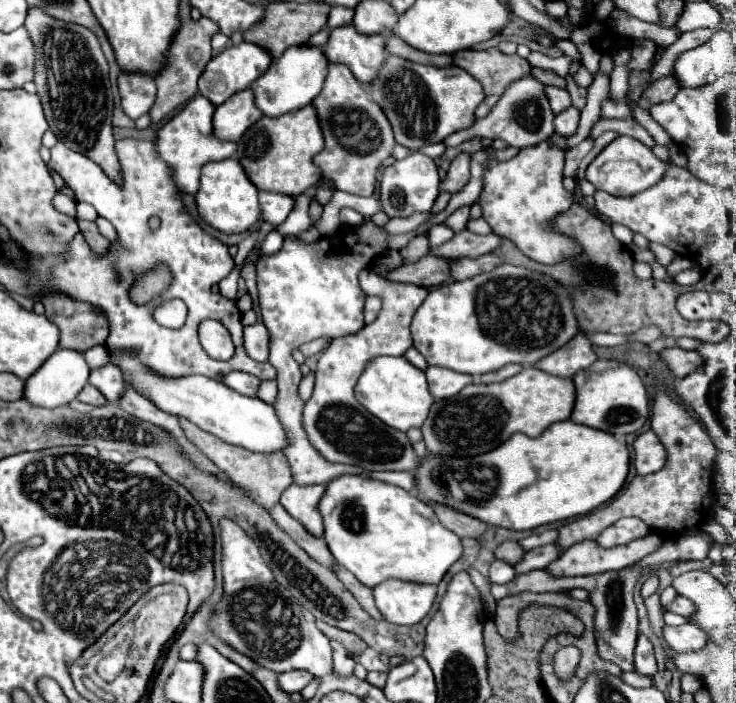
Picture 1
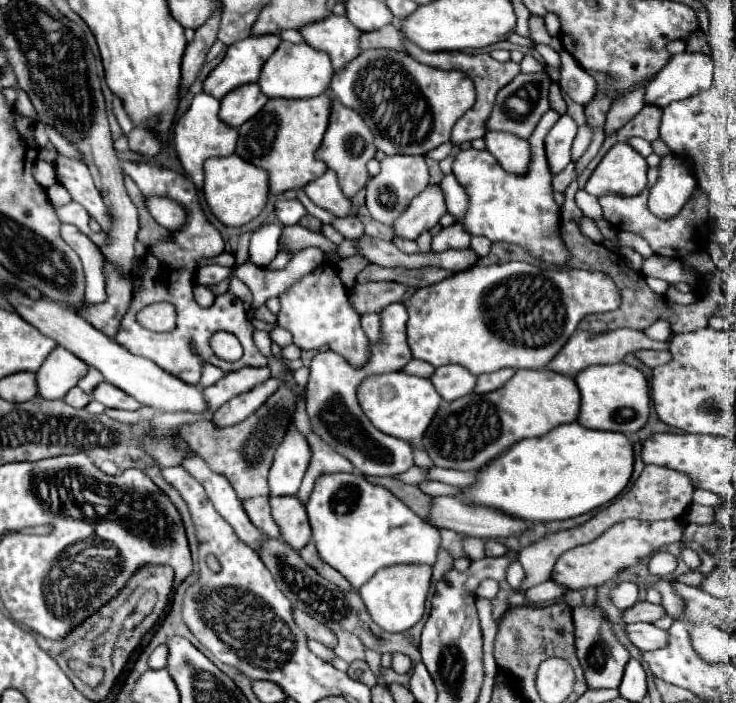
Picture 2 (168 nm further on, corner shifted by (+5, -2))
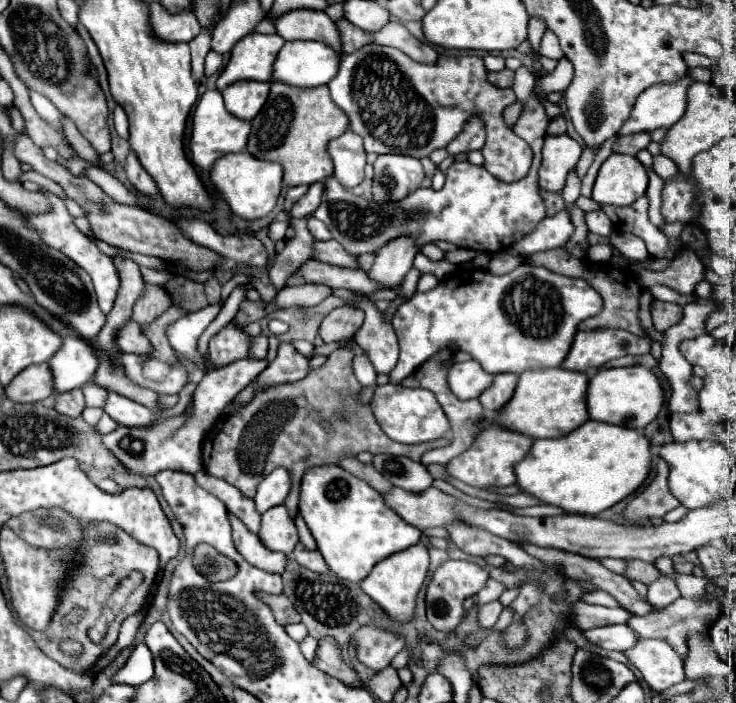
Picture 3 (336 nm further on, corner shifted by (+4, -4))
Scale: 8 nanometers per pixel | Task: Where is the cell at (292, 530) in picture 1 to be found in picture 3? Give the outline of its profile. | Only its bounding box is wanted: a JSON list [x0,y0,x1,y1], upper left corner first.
[195,470,261,532]

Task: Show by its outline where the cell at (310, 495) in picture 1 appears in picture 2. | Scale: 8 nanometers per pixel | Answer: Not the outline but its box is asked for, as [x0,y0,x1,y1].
[270,496,312,550]

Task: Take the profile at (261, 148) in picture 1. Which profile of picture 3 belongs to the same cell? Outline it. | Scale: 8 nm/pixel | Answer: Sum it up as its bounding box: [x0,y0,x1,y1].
[247,82,349,184]

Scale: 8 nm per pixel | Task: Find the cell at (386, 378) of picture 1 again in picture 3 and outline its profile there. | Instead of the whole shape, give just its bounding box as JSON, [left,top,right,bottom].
[371,384,449,444]

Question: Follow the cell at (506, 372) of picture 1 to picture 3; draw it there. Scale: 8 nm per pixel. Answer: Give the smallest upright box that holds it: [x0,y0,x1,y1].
[479,374,517,412]

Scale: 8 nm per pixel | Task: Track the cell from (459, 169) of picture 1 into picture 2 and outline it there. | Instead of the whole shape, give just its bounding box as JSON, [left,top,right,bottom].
[392,184,446,240]

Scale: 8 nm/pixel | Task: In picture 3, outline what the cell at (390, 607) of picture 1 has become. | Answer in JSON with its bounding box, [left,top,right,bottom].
[361,544,429,624]

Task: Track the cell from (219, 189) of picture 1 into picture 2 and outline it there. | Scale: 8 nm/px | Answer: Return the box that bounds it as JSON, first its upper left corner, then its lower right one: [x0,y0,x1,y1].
[204,154,270,226]

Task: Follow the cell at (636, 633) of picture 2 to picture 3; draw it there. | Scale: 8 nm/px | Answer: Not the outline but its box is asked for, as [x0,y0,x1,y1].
[585,624,641,652]

